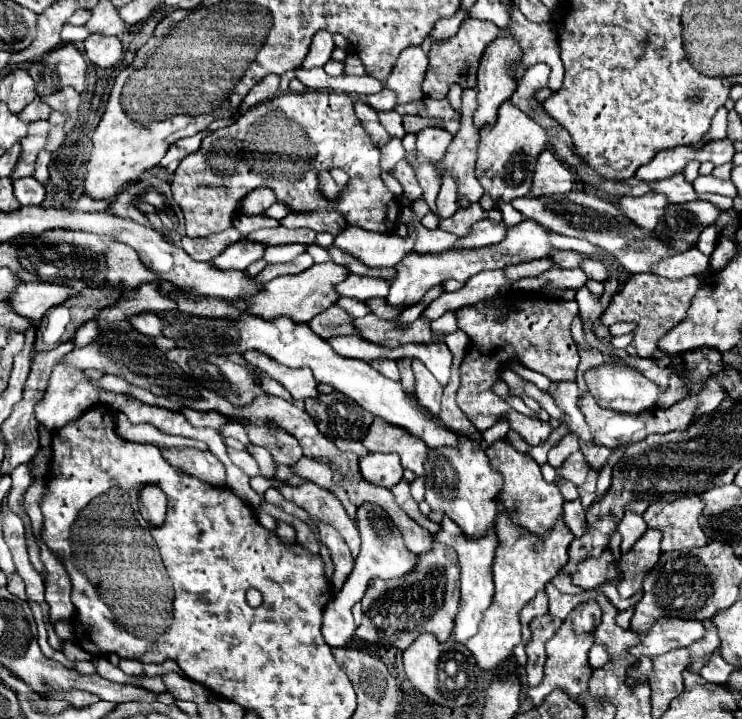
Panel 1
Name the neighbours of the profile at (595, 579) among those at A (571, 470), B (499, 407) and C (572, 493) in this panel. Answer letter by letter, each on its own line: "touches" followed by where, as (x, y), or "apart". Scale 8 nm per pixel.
A: apart
B: apart
C: apart

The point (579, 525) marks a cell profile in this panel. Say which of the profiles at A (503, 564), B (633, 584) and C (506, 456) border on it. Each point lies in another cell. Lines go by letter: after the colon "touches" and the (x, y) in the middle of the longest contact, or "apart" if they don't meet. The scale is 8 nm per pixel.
A: touches (567, 527)
B: apart
C: touches (562, 509)

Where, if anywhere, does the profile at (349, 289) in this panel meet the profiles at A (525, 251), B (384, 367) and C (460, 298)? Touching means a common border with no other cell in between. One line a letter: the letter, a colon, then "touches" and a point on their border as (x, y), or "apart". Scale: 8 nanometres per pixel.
A: touches (388, 289)
B: apart
C: apart

